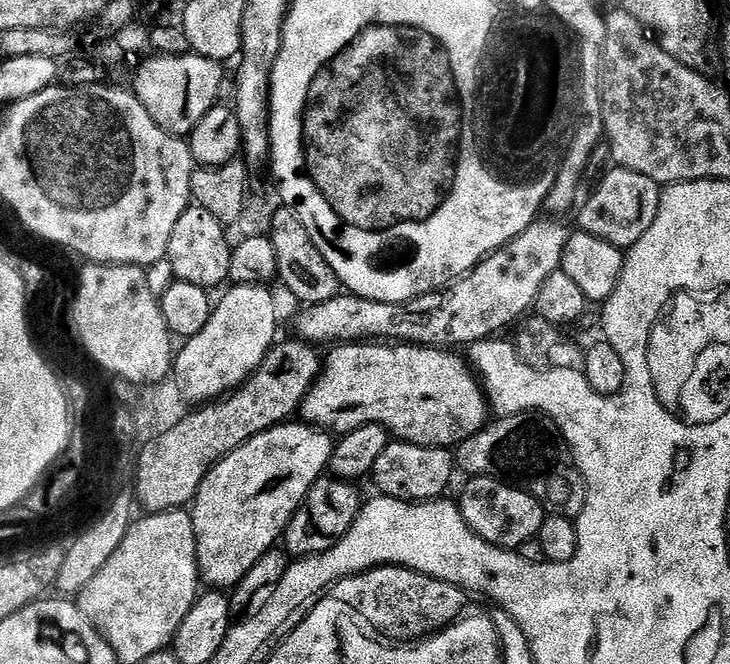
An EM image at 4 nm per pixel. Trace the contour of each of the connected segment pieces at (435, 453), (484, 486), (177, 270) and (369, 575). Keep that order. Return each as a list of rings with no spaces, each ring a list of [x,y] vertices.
[[[390,442],[374,462],[370,480],[376,483],[376,492],[395,500],[427,502],[445,495],[454,473],[454,456],[447,448],[427,448],[417,444]]]
[[[474,476],[467,483],[468,485],[465,486],[464,493],[461,494],[460,500],[458,499],[458,507],[464,521],[483,540],[499,548],[520,550],[523,549],[523,544],[528,544],[531,540],[533,543],[539,537],[546,513],[544,506],[538,502],[538,498],[534,498],[529,492],[525,492],[524,489],[494,476]]]
[[[189,206],[178,218],[178,226],[174,226],[174,234],[170,238],[167,263],[172,263],[172,272],[177,281],[193,284],[205,290],[213,290],[220,283],[225,283],[230,274],[233,245],[228,244],[225,225],[210,214],[210,210],[199,206]]]
[[[381,566],[371,568],[368,572],[360,572],[357,576],[347,576],[328,589],[326,595],[334,600],[344,600],[350,606],[358,608],[360,612],[355,616],[360,627],[372,635],[373,640],[379,644],[392,646],[419,644],[421,640],[427,640],[429,636],[435,636],[436,633],[444,631],[465,615],[464,607],[470,599],[469,593],[458,584],[447,584],[434,576],[423,576],[418,570],[399,566]]]

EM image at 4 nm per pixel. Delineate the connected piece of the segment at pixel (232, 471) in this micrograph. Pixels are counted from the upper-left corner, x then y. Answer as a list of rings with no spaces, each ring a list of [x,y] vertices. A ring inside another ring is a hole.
[[[285,422],[250,438],[238,450],[211,468],[190,505],[190,515],[196,539],[198,576],[216,590],[232,590],[250,573],[263,555],[277,547],[292,515],[308,496],[317,480],[325,475],[332,456],[334,440],[327,431],[307,422]]]

